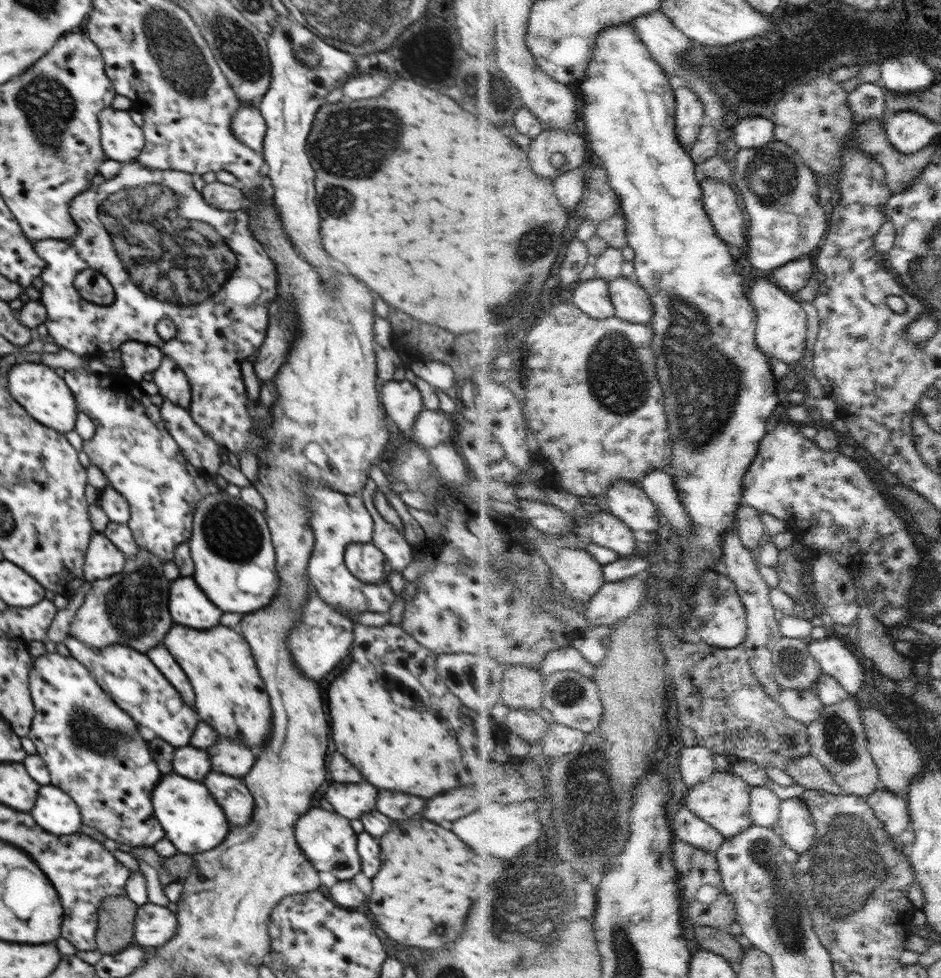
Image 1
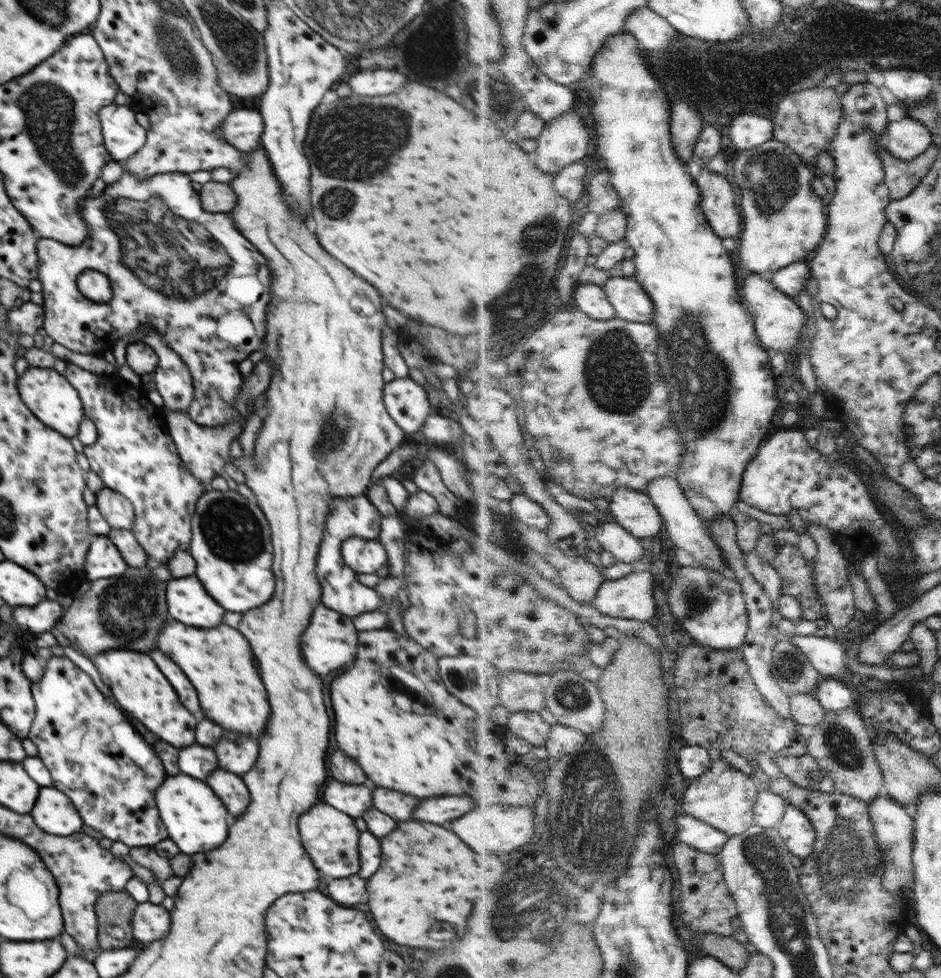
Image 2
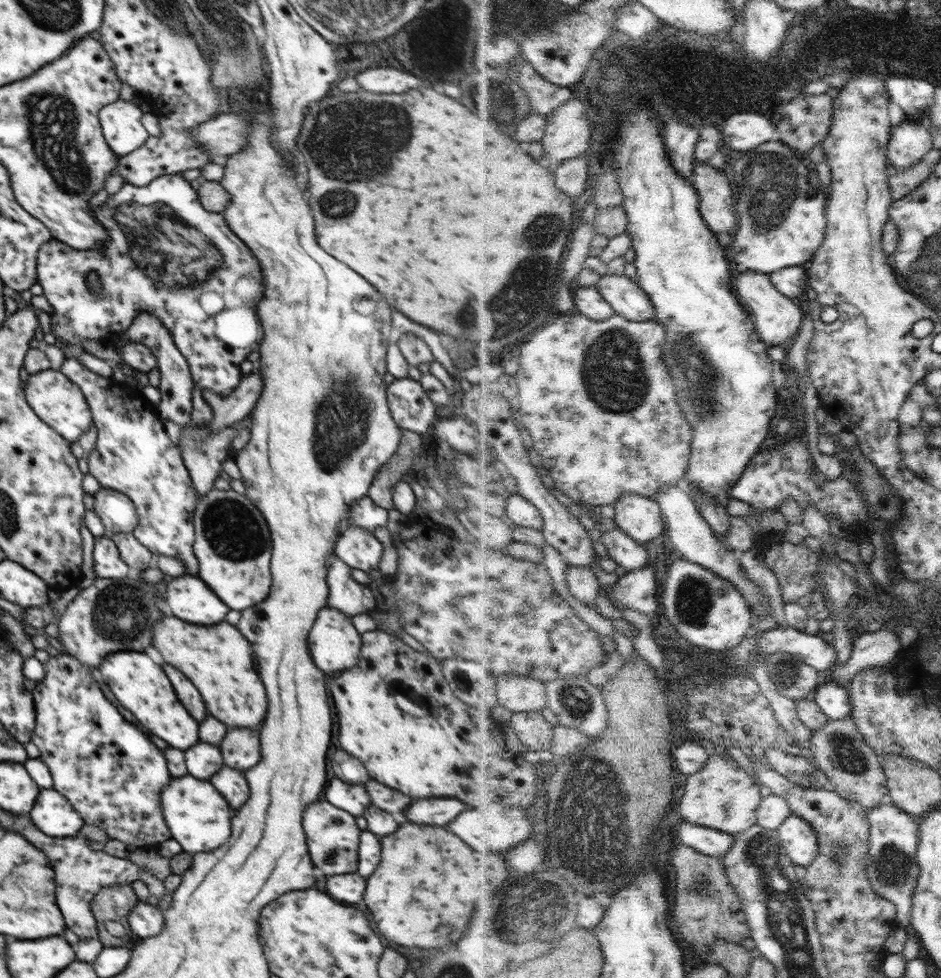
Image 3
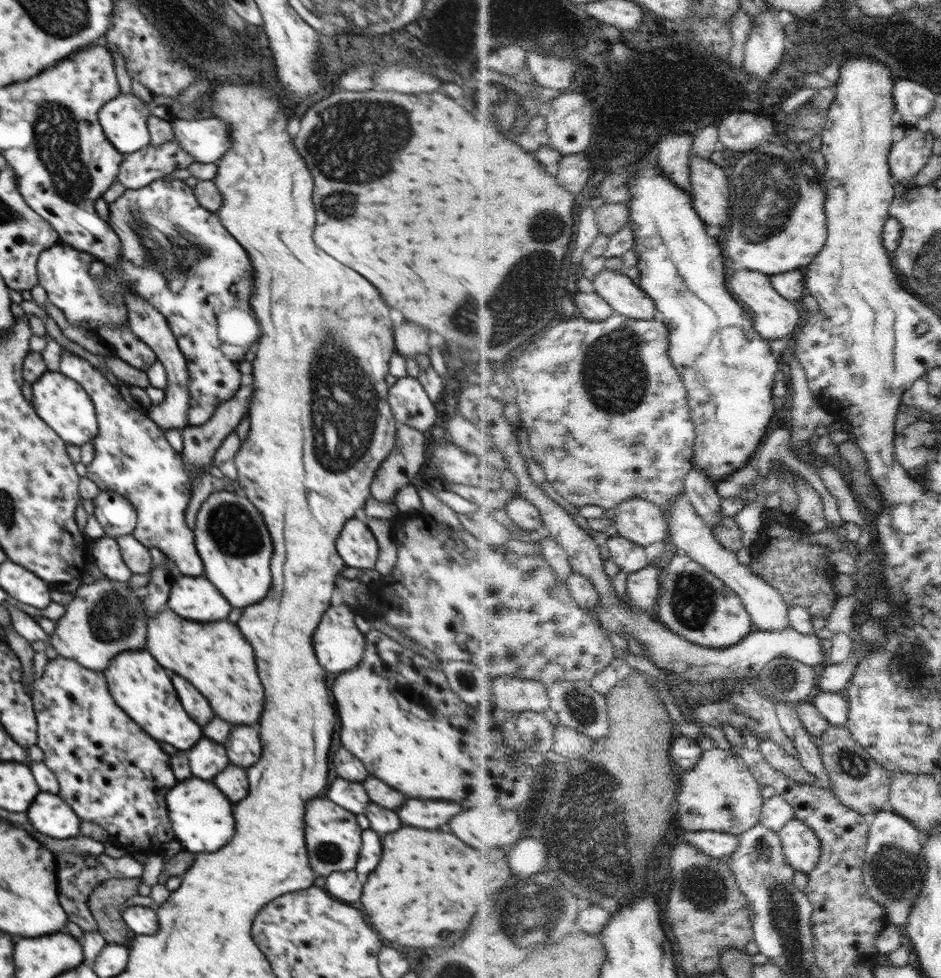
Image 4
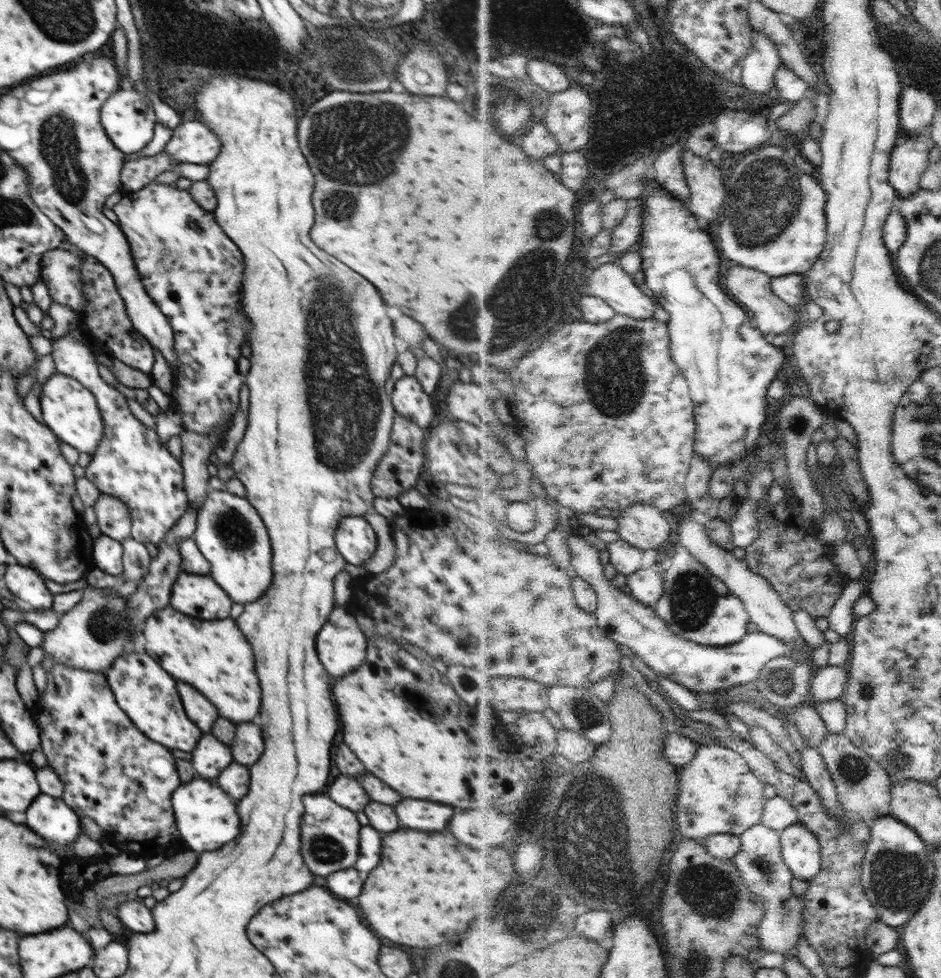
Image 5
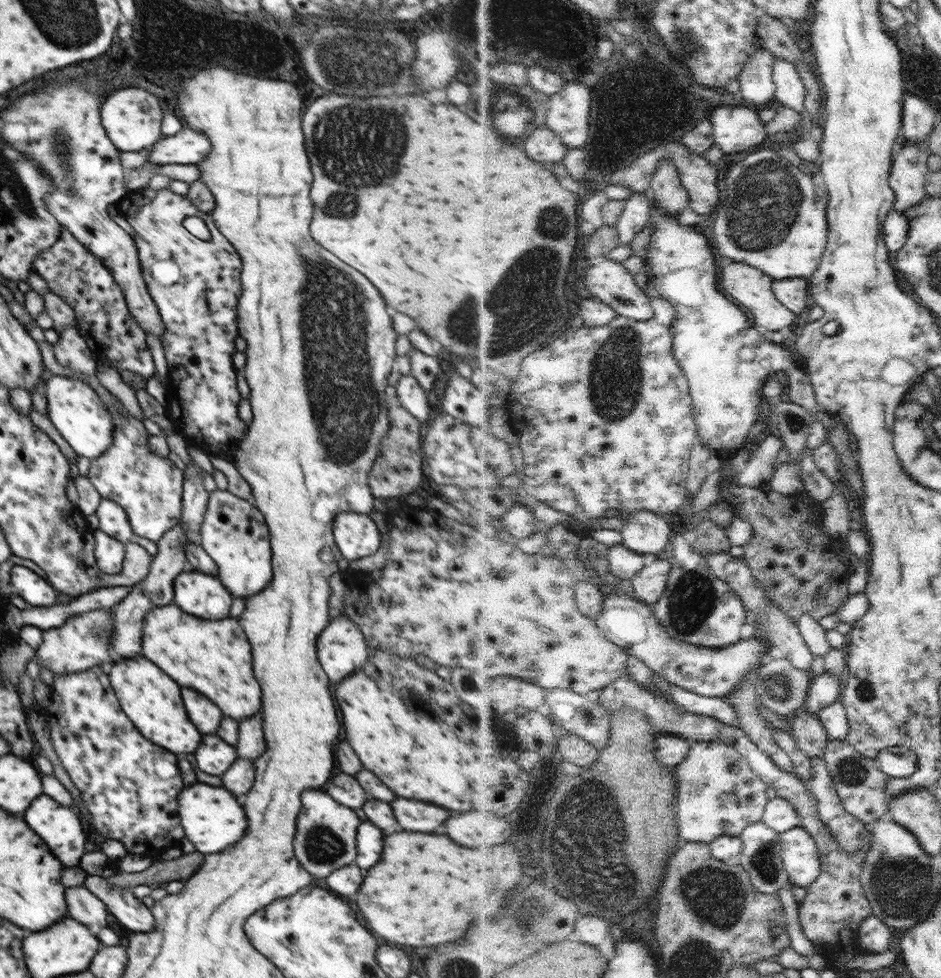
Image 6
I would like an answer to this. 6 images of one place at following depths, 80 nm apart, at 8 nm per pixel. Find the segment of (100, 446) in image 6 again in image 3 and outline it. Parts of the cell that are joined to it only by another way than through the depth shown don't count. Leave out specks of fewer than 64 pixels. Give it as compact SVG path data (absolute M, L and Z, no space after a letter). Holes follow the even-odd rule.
M51 368L36 370L30 374L24 390L26 400L38 418L41 418L68 443L77 442L84 432L93 426L93 416L84 393L60 371Z

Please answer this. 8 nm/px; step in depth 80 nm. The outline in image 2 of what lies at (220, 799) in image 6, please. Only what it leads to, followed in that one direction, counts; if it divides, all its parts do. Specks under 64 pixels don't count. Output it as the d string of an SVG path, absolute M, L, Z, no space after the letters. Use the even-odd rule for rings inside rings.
M186 774L165 778L155 796L160 818L180 852L194 855L196 852L208 852L210 848L218 848L228 836L228 810L214 794L214 790L204 782L190 778Z

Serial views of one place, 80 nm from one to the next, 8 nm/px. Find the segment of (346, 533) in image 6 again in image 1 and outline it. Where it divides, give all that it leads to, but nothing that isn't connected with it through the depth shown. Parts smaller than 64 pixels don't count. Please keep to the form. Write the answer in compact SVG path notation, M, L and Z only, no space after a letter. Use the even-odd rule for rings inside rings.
M353 542L346 546L344 563L348 570L362 582L380 582L384 575L385 554L370 543Z

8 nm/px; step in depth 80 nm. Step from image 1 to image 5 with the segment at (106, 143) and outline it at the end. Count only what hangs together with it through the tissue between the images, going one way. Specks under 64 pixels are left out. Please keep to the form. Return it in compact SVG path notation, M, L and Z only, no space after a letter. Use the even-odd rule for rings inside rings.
M119 90L107 98L101 108L100 120L108 138L126 155L144 149L153 139L155 126L158 123L152 100L146 94L132 90Z

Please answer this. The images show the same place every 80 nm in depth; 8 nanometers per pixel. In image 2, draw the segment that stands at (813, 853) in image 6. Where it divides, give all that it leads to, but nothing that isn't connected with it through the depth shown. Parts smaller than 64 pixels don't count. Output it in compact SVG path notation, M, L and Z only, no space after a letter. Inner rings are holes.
M789 803L787 813L778 829L790 850L803 862L817 850L818 831L800 806Z

